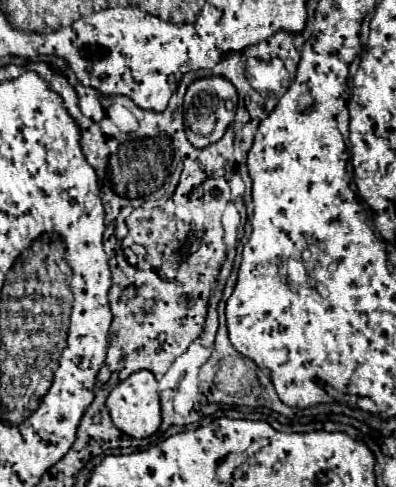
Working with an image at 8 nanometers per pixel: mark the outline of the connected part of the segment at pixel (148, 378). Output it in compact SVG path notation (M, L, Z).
M139 370L131 374L127 380L119 382L107 396L107 408L113 418L113 424L123 434L131 438L147 438L155 434L161 426L161 406L159 406L159 390L155 376L149 370Z

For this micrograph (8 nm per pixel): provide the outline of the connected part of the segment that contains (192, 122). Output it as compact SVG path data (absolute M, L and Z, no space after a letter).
M211 76L211 78L201 78L195 80L185 94L185 132L187 138L193 142L195 148L205 148L209 144L215 144L223 138L227 128L231 126L237 110L237 92L235 86L221 78L221 76Z

